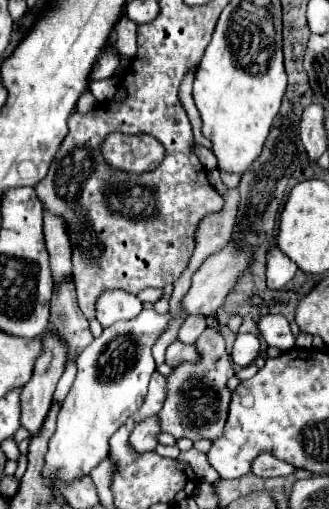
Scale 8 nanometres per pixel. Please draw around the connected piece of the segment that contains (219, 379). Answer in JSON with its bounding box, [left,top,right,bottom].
[158,328,234,442]

